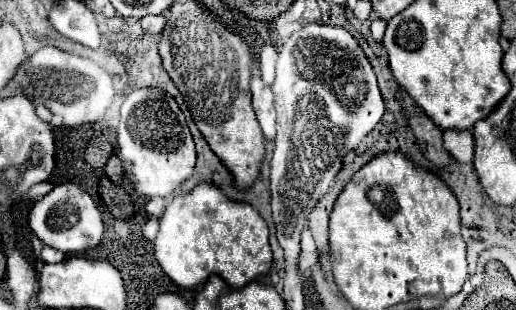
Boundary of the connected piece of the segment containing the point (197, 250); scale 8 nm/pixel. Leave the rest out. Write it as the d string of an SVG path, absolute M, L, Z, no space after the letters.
M201 182L167 206L155 238L155 256L165 274L183 288L205 284L209 274L219 274L232 288L241 288L269 272L273 254L267 236L267 224L251 204L229 200L217 186Z

